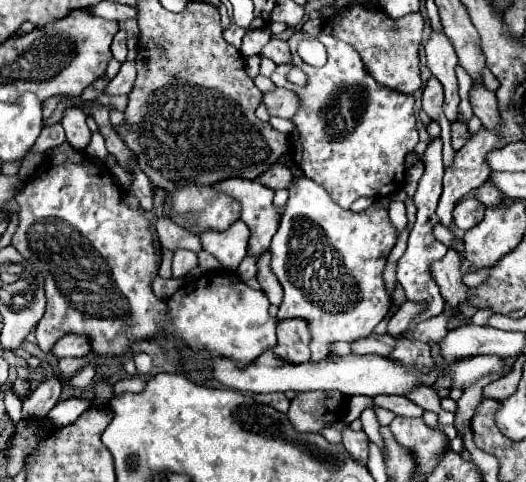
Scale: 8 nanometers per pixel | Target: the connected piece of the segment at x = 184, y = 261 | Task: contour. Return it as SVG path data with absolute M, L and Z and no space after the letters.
M179 249L173 257L173 277L185 277L191 269L197 267L197 253Z

